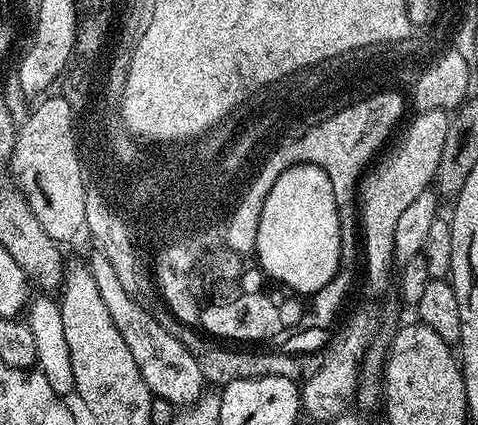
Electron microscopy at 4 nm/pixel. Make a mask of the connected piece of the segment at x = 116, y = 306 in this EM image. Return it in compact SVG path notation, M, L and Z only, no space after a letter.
M92 256L90 269L95 283L98 284L99 295L105 301L107 311L126 341L126 346L130 348L130 354L134 357L134 362L142 372L142 378L146 380L153 397L168 400L178 408L195 405L206 390L200 362L195 353L192 354L154 315L150 314L137 297L125 293L106 260L98 260Z

